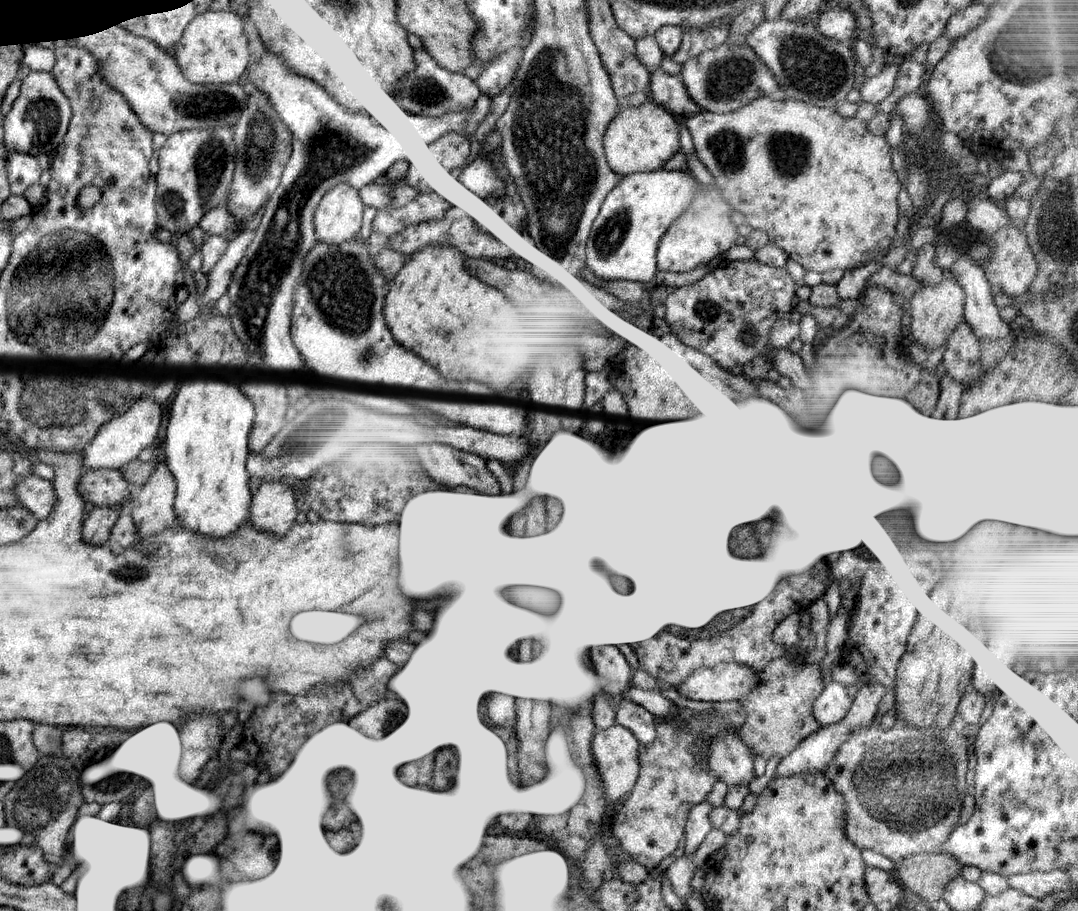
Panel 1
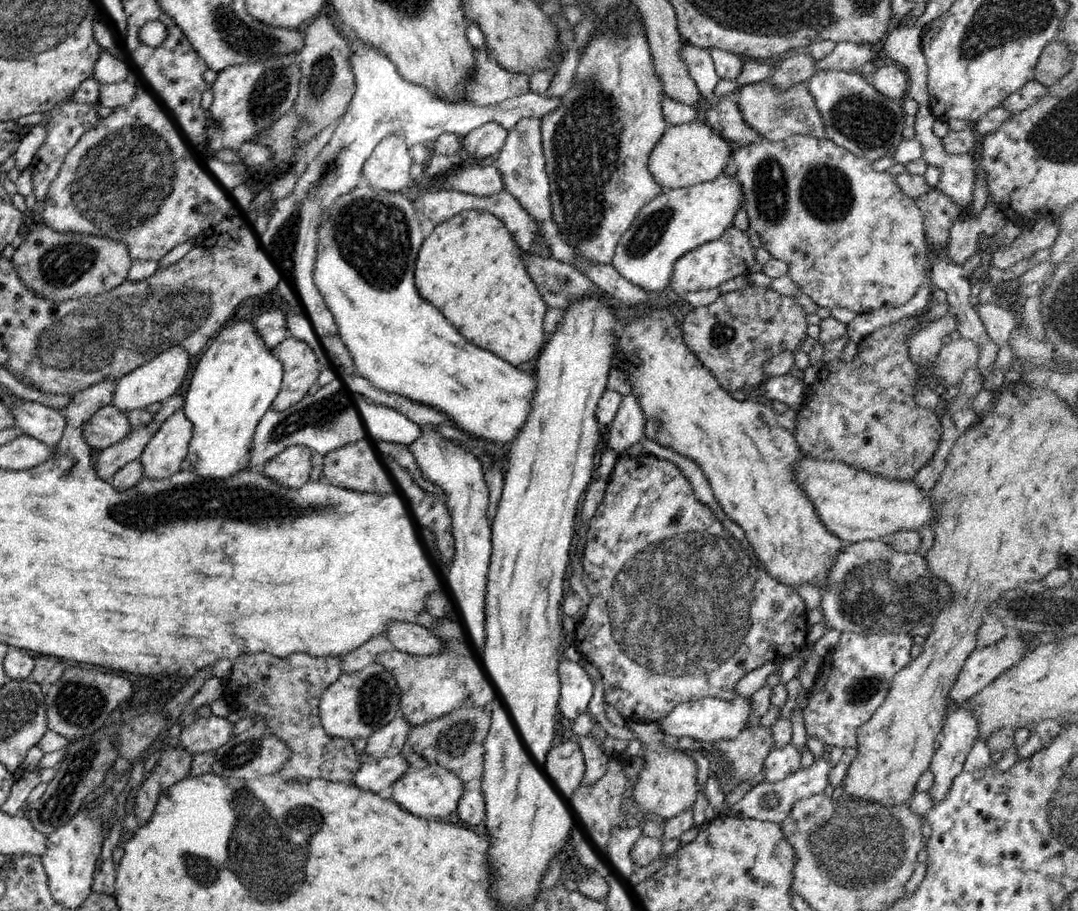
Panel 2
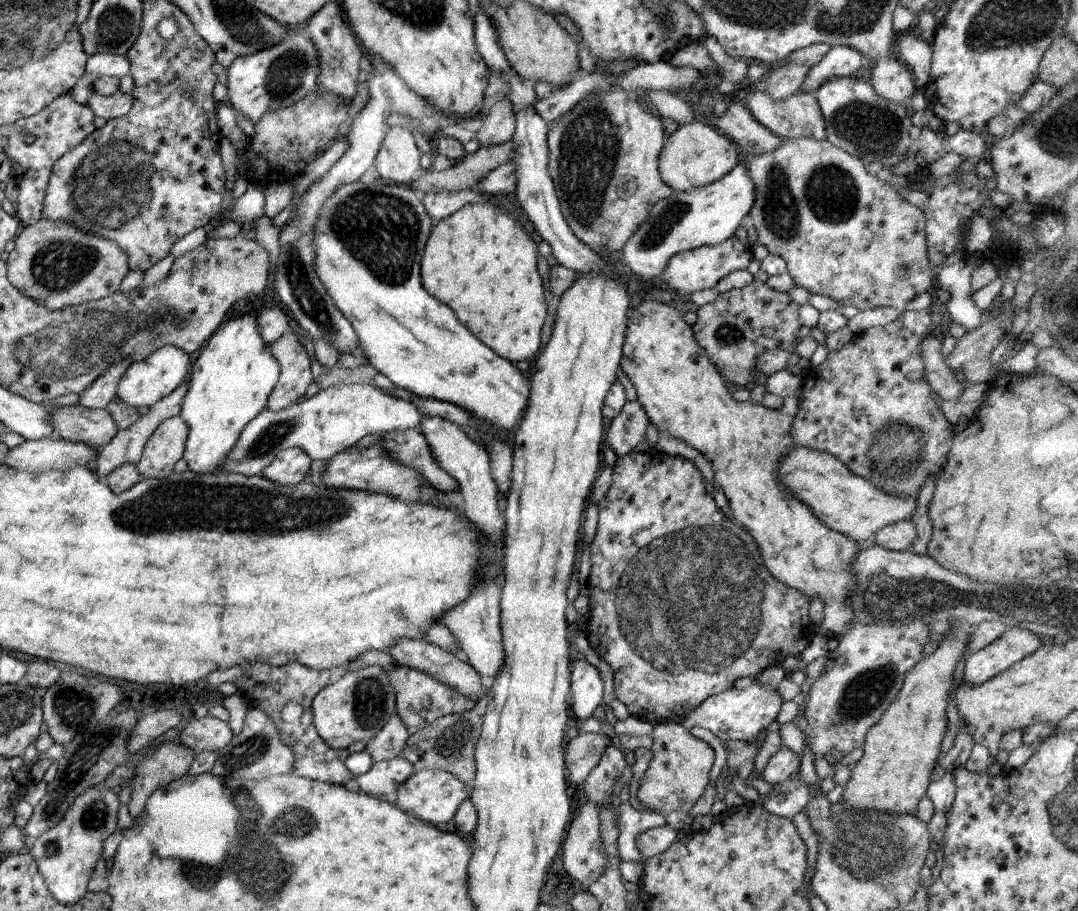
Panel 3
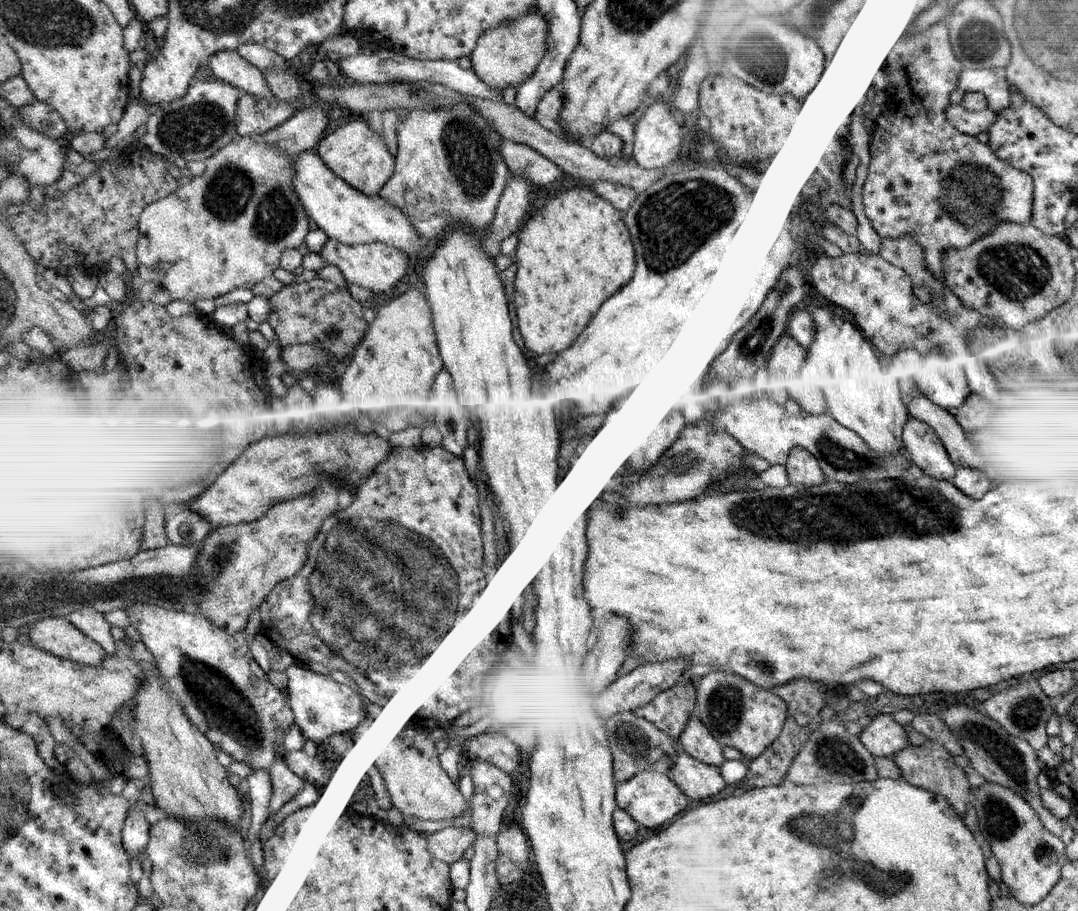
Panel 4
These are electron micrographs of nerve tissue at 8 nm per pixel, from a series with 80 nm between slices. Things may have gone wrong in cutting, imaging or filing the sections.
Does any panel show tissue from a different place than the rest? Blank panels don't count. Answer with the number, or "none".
none

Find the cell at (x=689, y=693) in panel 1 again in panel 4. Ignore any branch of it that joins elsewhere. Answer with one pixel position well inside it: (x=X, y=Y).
(x=323, y=707)

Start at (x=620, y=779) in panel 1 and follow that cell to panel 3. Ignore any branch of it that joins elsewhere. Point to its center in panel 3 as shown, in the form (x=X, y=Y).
(x=583, y=753)

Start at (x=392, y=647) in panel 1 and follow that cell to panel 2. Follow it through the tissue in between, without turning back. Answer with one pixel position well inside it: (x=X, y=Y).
(x=410, y=639)

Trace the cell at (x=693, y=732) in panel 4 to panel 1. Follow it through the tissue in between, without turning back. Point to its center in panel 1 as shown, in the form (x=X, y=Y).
(x=416, y=771)

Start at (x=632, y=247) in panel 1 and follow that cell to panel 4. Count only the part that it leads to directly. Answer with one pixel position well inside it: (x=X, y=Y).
(x=345, y=215)

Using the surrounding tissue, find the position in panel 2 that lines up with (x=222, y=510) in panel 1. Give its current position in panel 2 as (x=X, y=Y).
(x=232, y=467)

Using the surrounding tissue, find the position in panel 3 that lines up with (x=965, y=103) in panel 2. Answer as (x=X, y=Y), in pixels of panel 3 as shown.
(x=967, y=102)

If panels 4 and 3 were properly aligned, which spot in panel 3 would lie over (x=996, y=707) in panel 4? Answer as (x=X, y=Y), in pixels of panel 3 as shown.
(x=101, y=700)

